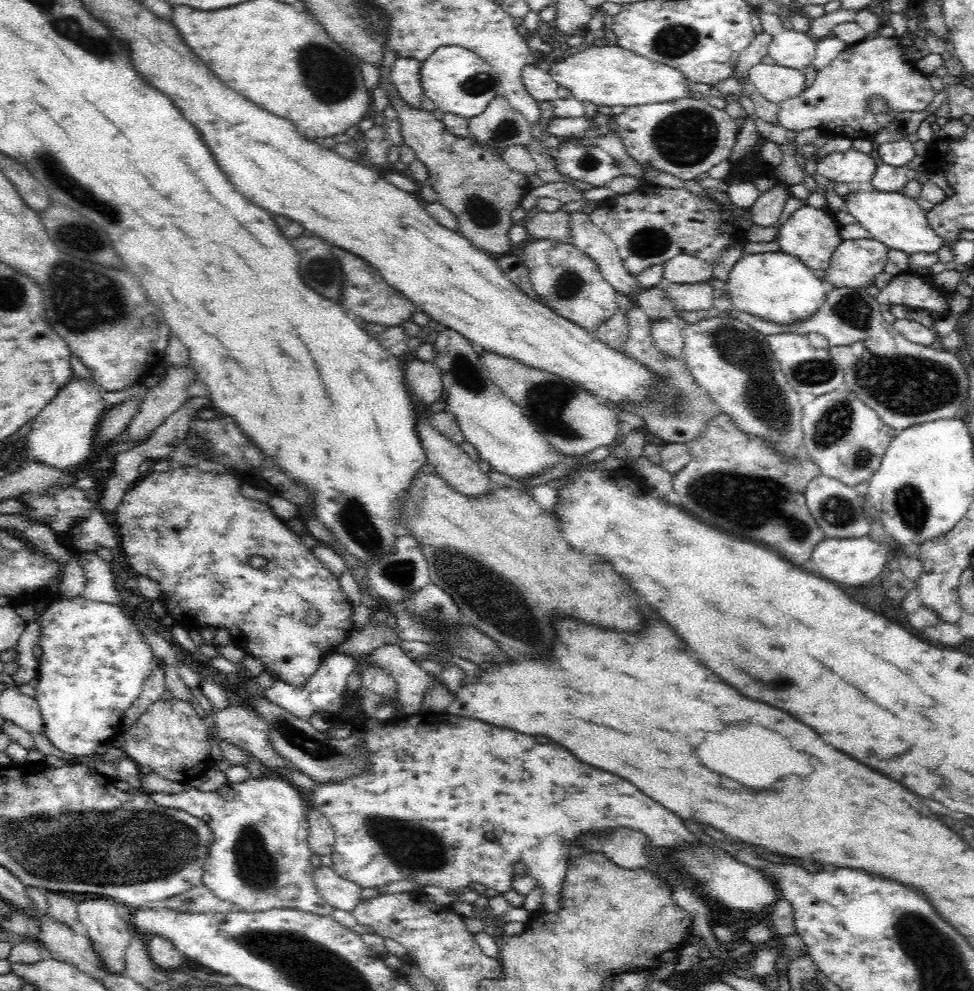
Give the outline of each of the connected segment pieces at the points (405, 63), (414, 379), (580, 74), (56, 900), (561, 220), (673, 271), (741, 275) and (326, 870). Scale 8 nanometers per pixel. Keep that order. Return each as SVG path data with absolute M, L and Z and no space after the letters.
M400 57L391 66L389 79L401 98L413 108L422 110L422 95L425 94L421 85L421 62L408 57Z
M414 359L404 365L405 382L411 394L422 402L432 404L442 396L443 382L440 369L431 362Z
M616 44L583 46L578 54L557 59L547 70L558 86L568 88L579 101L588 101L601 108L671 102L688 97L691 91L686 83L689 80L680 70L636 55Z
M44 890L47 904L49 904L48 913L56 921L64 923L68 926L75 934L87 935L88 928L80 922L78 919L77 906L78 902L72 900L72 898L64 895L60 891Z
M558 209L554 212L538 212L523 222L528 234L536 239L566 242L570 234L569 212Z
M680 254L664 264L664 278L676 284L696 284L713 278L713 263L688 254Z
M781 251L778 252L766 252L765 254L747 254L742 259L738 260L736 264L734 264L732 270L730 271L729 278L727 280L727 285L725 288L726 295L730 298L733 303L735 312L746 312L748 314L752 314L762 320L767 320L768 322L780 322L782 324L787 324L790 322L798 322L800 320L806 320L806 318L810 318L816 314L816 310L826 302L826 294L827 294L827 287L820 280L815 273L814 269L808 268L800 259L795 258L794 256L782 253Z
M323 864L313 872L318 893L334 909L351 912L360 902L362 887L342 878L333 867Z

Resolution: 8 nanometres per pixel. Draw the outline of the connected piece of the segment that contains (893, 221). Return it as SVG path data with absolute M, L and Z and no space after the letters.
M858 190L846 194L845 202L847 211L872 234L872 239L883 242L889 249L900 250L910 256L920 252L938 253L943 247L942 237L930 227L926 211L902 191Z

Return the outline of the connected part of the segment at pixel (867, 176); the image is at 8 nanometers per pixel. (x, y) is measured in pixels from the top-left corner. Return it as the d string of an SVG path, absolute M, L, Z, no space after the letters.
M850 148L846 152L832 152L817 164L816 172L832 182L871 182L877 164L869 154Z

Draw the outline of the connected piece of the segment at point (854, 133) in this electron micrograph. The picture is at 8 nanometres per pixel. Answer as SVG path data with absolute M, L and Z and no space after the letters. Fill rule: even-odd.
M885 29L848 46L817 72L813 84L802 94L784 99L779 104L778 124L787 128L789 133L817 128L821 134L833 137L873 138L898 114L926 110L932 104L935 93L929 77L915 63L904 59L899 38ZM874 96L886 100L892 112L872 114L868 103Z

